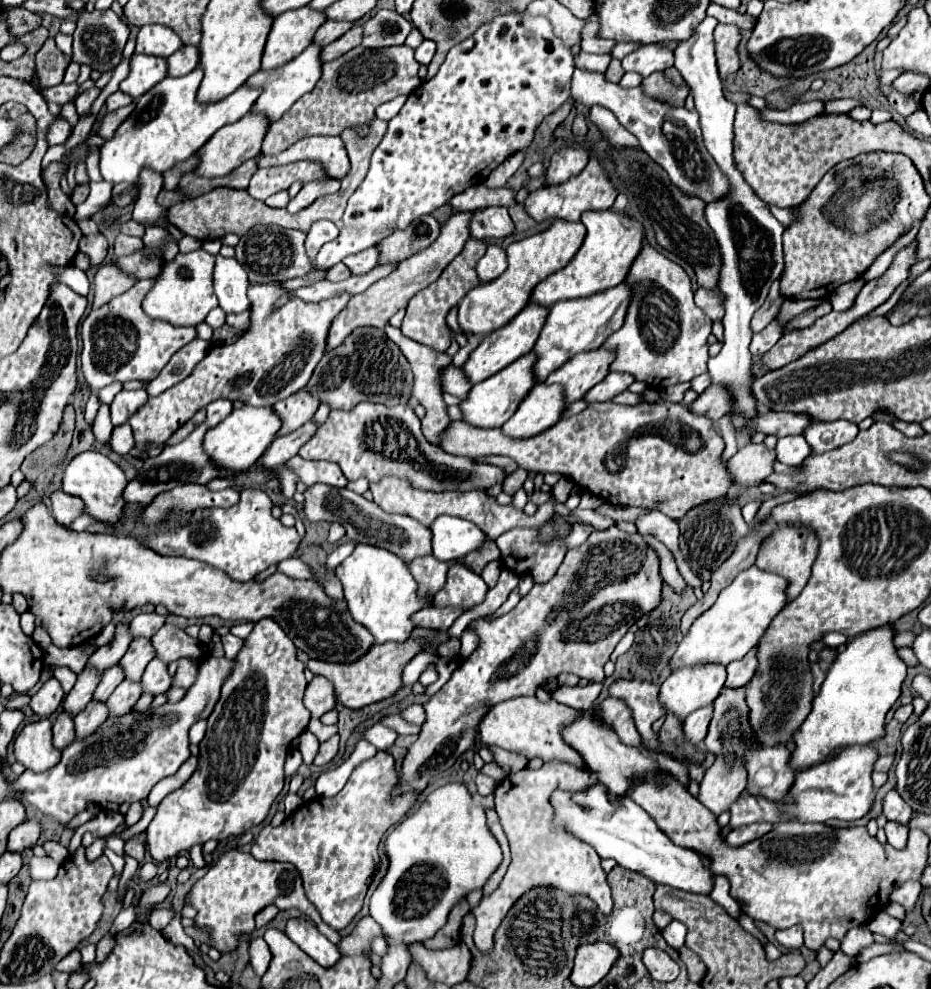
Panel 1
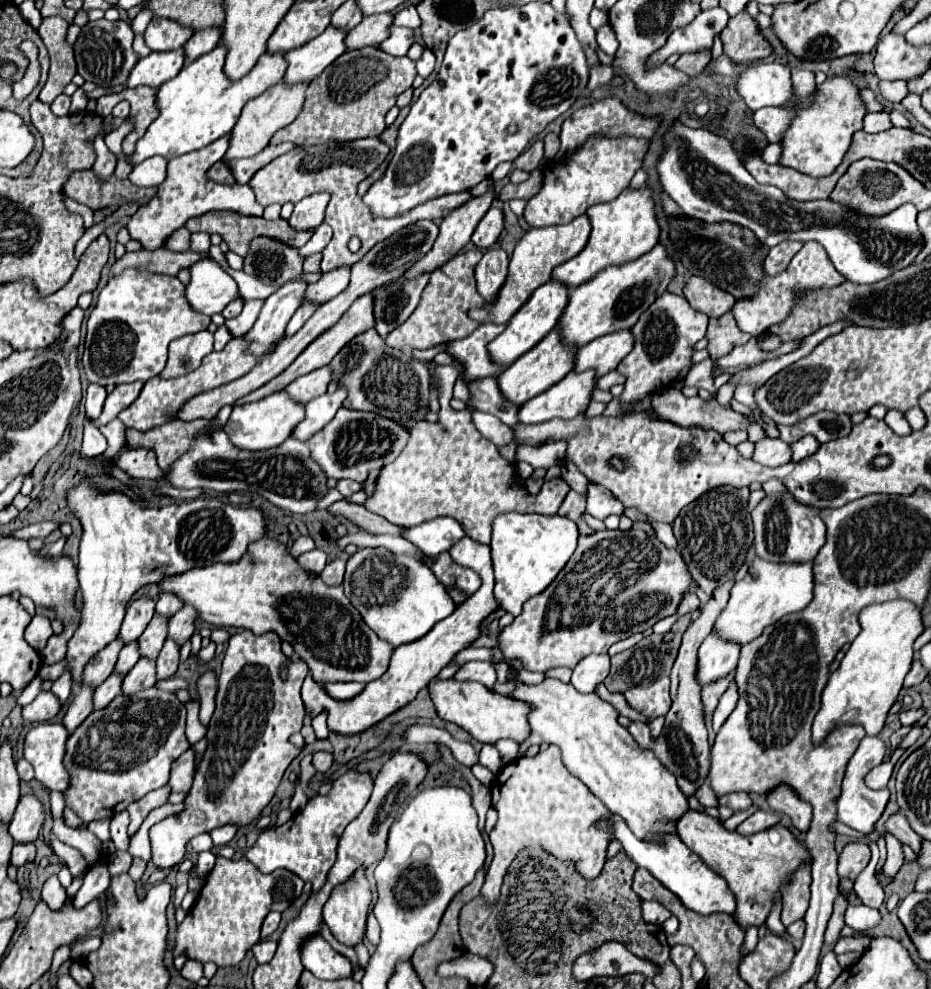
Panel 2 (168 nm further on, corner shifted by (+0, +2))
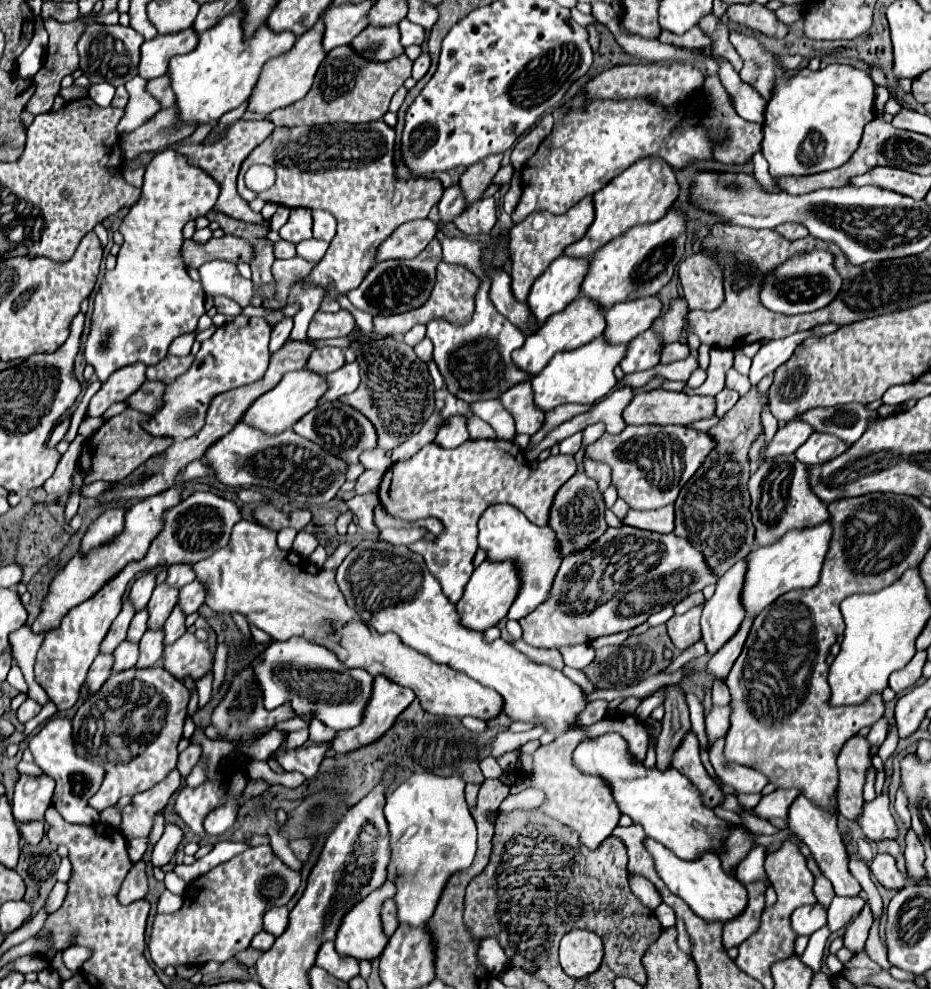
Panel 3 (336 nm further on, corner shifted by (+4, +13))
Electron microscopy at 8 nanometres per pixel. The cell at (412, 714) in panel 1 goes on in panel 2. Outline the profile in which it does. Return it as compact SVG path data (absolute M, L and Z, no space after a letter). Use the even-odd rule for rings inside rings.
M503 739L498 742L498 751L504 765L507 765L518 757L519 744L511 739Z

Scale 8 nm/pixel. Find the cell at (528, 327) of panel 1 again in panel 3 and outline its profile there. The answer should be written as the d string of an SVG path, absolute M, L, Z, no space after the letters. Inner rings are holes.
M563 254L537 278L527 302L539 324L543 324L551 314L561 312L581 294L581 280L589 270L589 260L593 260L593 256L573 258Z

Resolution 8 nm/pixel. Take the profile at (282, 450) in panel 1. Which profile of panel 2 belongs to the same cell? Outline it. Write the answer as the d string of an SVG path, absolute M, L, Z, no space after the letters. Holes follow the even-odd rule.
M337 389L331 395L321 395L305 405L305 419L293 429L293 439L307 441L315 435L315 431L321 431L337 413L345 399L345 389Z

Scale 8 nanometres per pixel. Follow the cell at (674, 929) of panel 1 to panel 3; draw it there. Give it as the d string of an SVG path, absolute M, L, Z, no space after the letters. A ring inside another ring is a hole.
M661 904L655 908L655 916L661 924L661 928L669 928L669 926L675 926L675 912L673 908L669 908L667 904Z

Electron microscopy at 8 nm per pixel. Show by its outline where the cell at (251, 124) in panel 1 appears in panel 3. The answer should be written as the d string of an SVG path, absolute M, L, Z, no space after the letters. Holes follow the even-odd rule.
M319 18L319 22L311 30L307 30L303 36L297 38L295 46L289 52L269 60L263 66L259 84L255 86L255 90L249 98L249 108L247 110L259 112L259 114L271 114L275 108L289 106L289 104L301 100L309 92L309 88L313 84L313 76L315 76L321 60L327 56L327 52L323 50L323 44L321 44L323 30L325 30L325 22L323 22L323 18Z

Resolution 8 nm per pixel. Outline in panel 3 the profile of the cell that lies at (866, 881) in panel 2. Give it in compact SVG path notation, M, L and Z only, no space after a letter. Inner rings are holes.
M866 902L863 910L849 923L843 936L844 946L855 953L862 951L872 924L873 914L869 904Z

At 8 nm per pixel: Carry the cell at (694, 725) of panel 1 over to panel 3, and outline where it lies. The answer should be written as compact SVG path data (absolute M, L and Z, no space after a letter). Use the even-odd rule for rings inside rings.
M745 616L741 628L735 632L735 636L731 636L729 644L723 644L721 650L717 650L711 660L709 660L709 672L717 678L717 680L725 680L725 676L729 674L733 662L737 660L737 656L741 654L741 648L747 640L747 634L751 630L751 624L753 624L755 616Z

